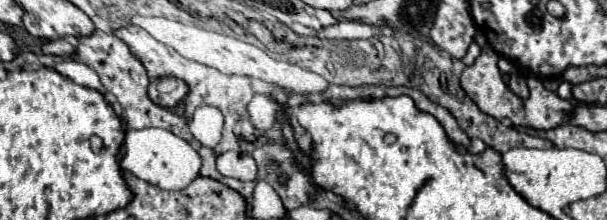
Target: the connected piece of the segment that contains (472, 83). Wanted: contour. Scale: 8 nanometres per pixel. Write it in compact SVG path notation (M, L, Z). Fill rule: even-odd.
M488 46L488 48L482 48L482 54L476 58L476 62L462 72L460 84L466 90L466 94L478 104L478 108L482 112L486 112L498 120L512 120L514 126L550 130L550 128L556 128L556 126L562 126L564 122L568 122L572 108L574 108L572 102L562 100L556 92L548 90L544 84L540 86L540 80L537 77L532 74L528 75L525 76L525 79L530 90L530 98L522 100L516 94L512 94L512 90L504 84L502 74L498 70L498 54Z

